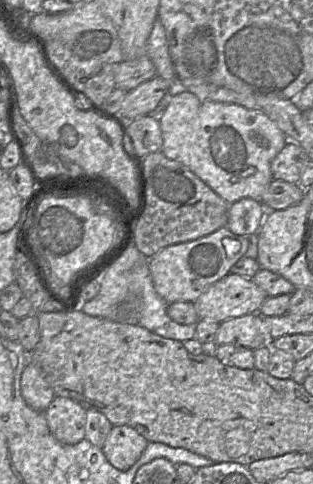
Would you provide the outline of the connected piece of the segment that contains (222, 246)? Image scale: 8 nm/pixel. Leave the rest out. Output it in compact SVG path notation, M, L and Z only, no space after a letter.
M227 227L198 239L169 245L149 257L148 266L155 291L168 304L176 301L194 302L211 284L230 273L232 266L248 248L248 237L238 236Z

